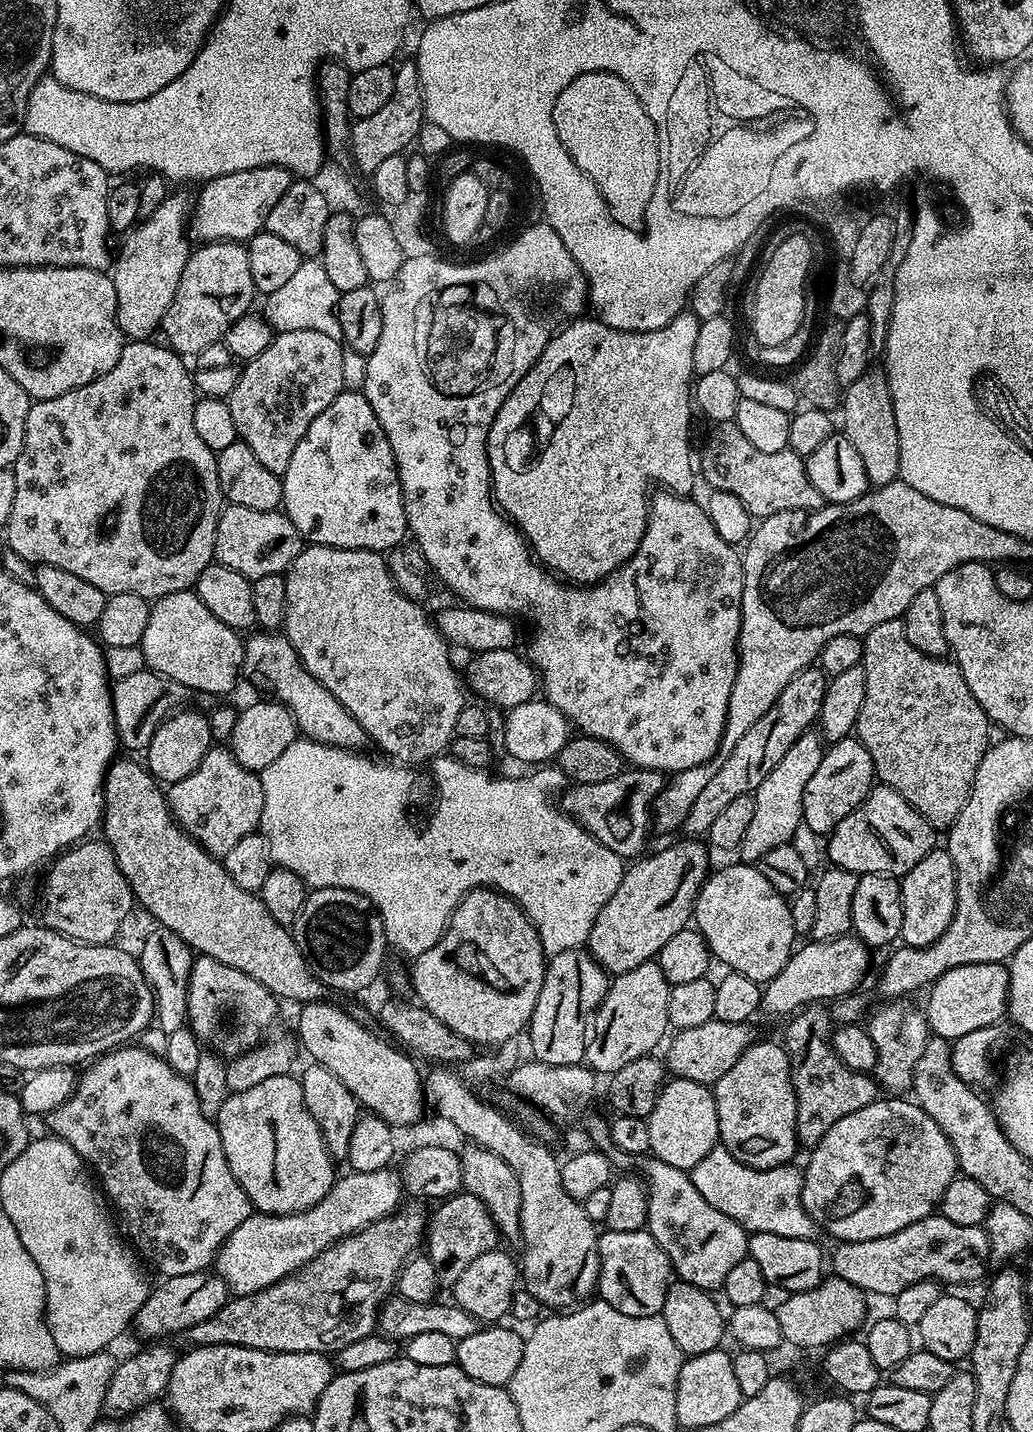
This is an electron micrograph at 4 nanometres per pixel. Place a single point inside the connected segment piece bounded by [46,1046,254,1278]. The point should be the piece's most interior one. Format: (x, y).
(136, 1123)

